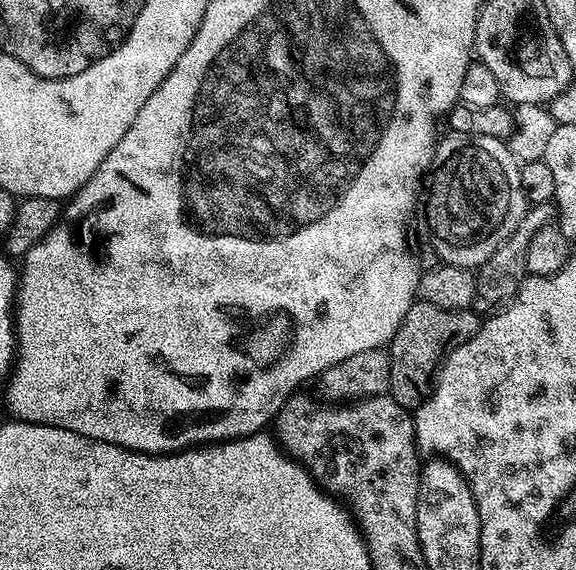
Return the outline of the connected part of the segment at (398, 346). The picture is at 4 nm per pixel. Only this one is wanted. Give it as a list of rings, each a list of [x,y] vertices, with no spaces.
[[[423,299],[414,302],[407,314],[403,314],[399,330],[387,345],[391,358],[391,386],[388,395],[399,402],[399,406],[416,410],[433,393],[435,377],[441,371],[441,363],[448,358],[451,350],[463,346],[467,338],[481,329],[481,322],[482,317],[467,308],[443,310],[439,306],[431,306],[431,302]]]

